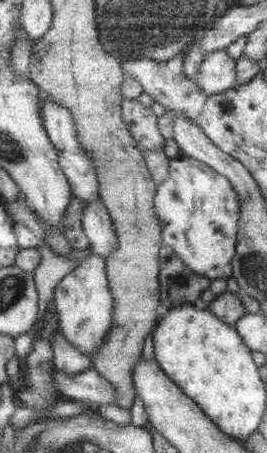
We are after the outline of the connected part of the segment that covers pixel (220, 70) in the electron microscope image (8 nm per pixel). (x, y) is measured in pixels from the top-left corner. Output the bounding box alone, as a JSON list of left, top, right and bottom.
[195,49,238,95]

